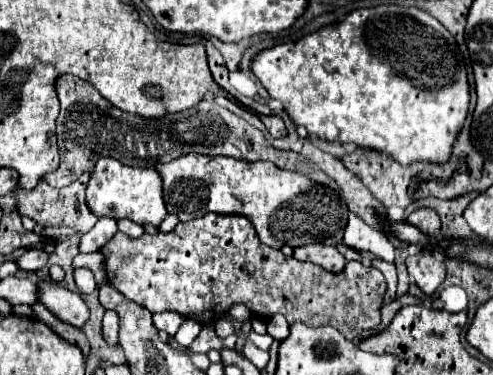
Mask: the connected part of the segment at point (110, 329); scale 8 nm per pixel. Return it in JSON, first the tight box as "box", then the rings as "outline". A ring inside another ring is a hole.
{"box":[103,311,119,345],"outline":[[[105,311],[105,315],[103,315],[105,341],[111,345],[117,345],[117,331],[119,331],[119,315],[115,311]]]}

